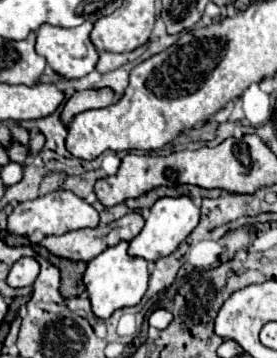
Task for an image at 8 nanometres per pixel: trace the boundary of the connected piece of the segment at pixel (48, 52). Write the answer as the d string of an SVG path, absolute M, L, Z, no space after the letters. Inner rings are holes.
M83 22L75 28L43 24L37 32L37 54L43 56L59 76L83 78L95 70L99 58L89 38L91 30L91 22Z

